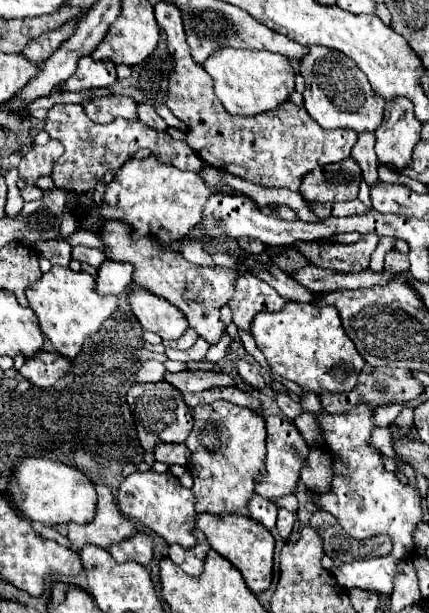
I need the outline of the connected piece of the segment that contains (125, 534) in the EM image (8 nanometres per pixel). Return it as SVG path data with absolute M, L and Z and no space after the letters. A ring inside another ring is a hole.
M94 480L94 484L98 490L98 506L94 522L84 526L68 524L68 540L76 550L82 550L86 544L110 548L112 544L128 540L136 532L134 524L118 512L108 486L102 480Z

